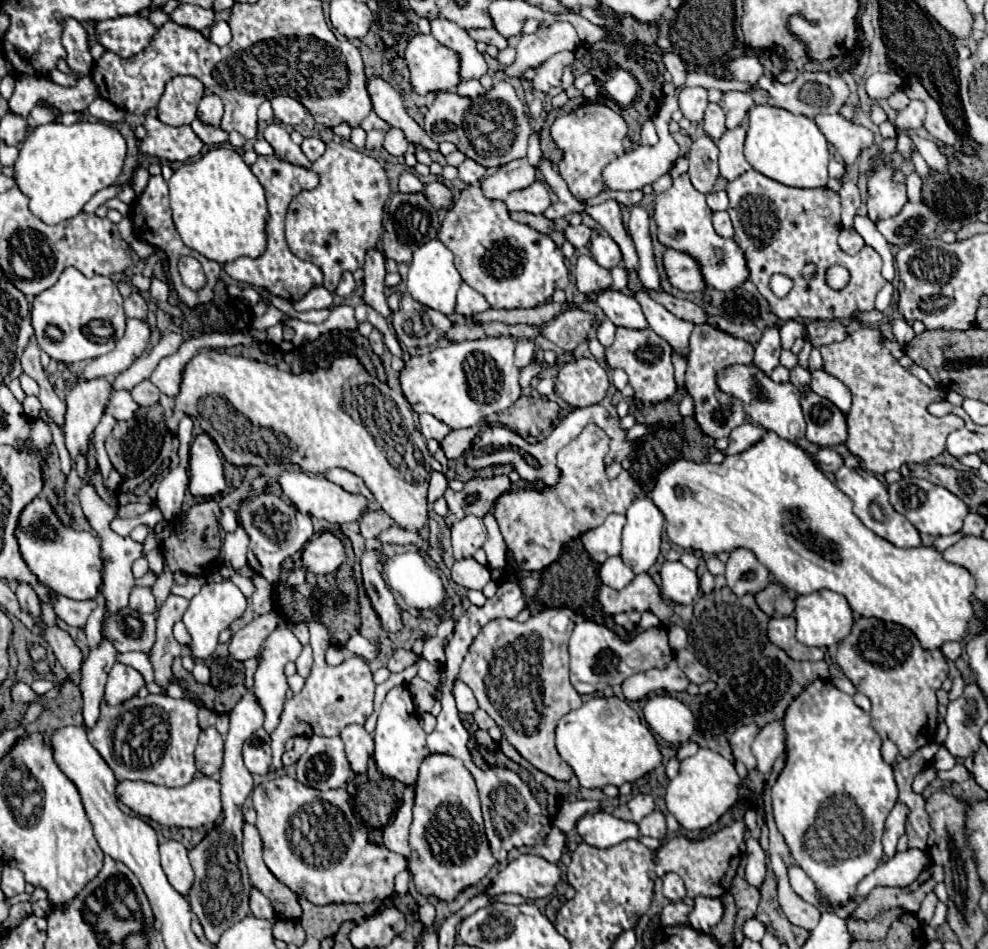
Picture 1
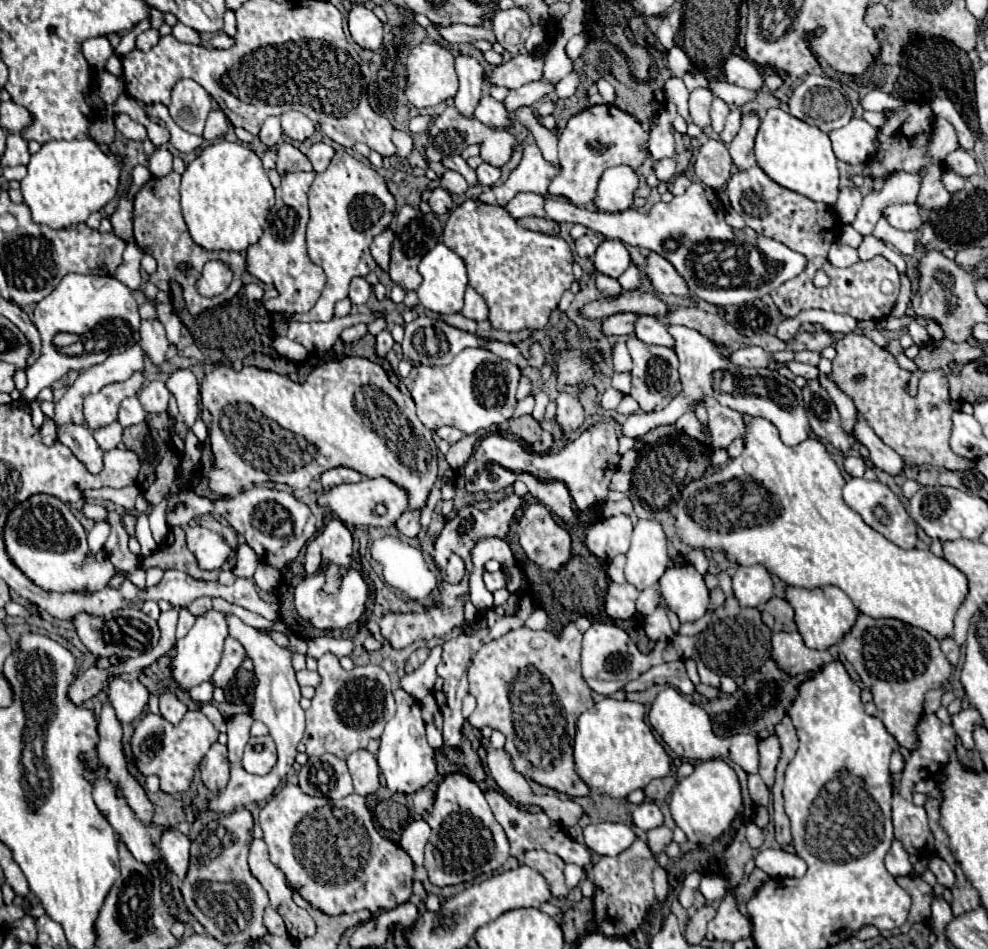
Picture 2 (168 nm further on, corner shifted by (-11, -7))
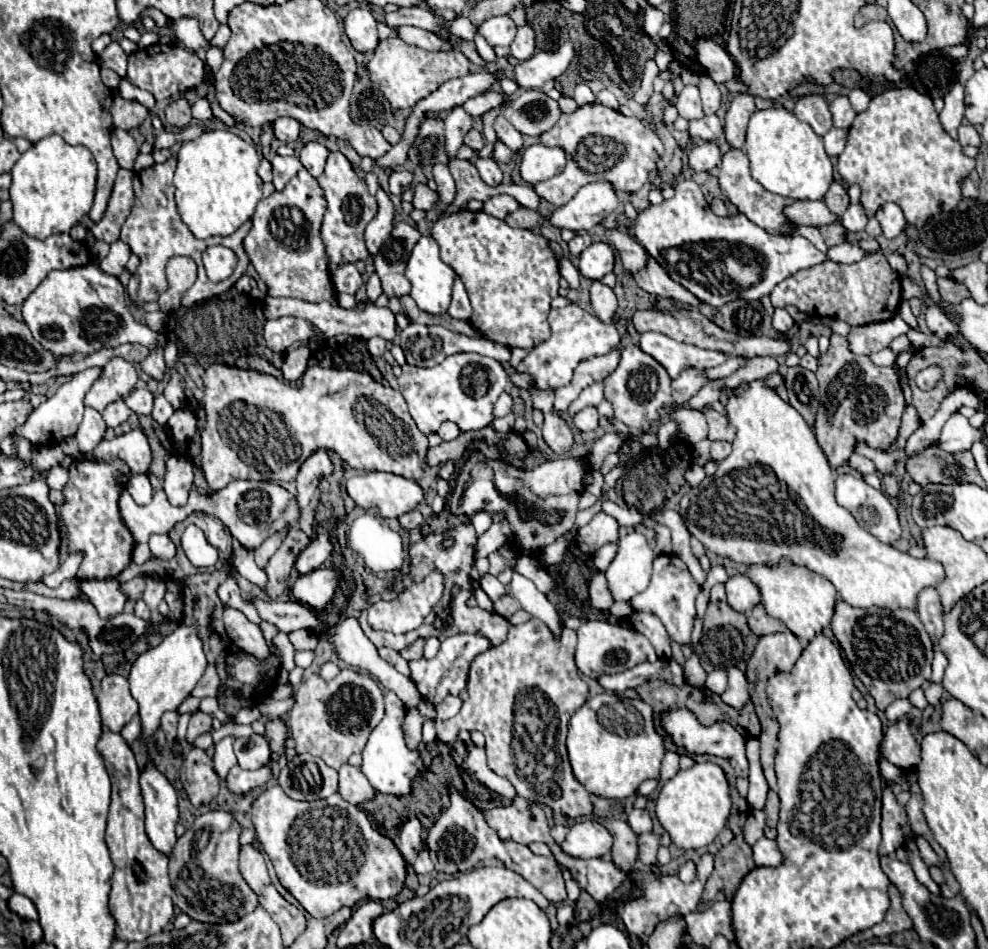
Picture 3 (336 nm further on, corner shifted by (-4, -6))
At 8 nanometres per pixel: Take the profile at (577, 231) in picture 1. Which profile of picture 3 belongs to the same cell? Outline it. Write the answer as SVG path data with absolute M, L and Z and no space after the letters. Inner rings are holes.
M585 232L585 234L577 234L577 236L569 242L569 250L571 250L573 256L579 256L587 246L589 246L589 234L587 234L587 232Z

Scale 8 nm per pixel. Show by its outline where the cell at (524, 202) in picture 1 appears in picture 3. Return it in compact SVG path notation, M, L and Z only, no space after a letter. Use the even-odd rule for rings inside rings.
M501 194L501 196L493 196L493 198L489 198L487 202L485 202L485 212L487 214L491 214L491 216L495 216L495 218L505 218L507 214L511 214L511 212L515 212L517 208L521 208L521 204L513 198L513 196L505 196L505 194Z

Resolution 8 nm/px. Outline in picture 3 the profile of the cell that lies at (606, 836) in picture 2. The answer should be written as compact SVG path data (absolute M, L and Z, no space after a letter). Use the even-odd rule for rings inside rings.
M585 820L571 826L561 848L575 858L601 858L611 850L613 834L599 822Z

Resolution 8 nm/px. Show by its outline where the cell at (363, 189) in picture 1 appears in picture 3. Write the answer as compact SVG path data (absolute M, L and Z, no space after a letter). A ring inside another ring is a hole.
M329 152L325 172L317 178L317 182L319 182L325 202L327 202L327 210L325 210L325 216L321 222L321 240L325 244L329 272L333 276L337 266L355 264L359 260L369 258L369 252L367 252L365 240L363 240L363 232L365 232L365 226L377 216L379 204L375 200L375 196L369 194L365 180L353 170L351 162L341 152Z

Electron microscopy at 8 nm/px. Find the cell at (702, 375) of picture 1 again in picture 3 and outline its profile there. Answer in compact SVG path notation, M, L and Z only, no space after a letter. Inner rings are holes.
M705 408L703 414L705 414L707 424L709 424L709 440L711 442L715 442L715 440L727 440L727 442L731 442L735 438L733 424L727 420L725 414L719 414L713 408Z

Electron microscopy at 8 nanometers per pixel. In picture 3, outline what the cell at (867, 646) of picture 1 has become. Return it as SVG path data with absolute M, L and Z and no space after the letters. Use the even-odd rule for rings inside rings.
M839 600L835 606L831 630L841 644L851 670L865 684L881 712L893 700L907 698L931 676L933 642L913 610L863 610Z

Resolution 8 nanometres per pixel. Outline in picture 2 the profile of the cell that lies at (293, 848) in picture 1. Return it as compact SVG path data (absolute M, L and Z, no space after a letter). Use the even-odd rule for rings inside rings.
M286 783L286 785L264 805L264 809L260 811L260 827L262 827L262 831L264 831L264 841L266 841L266 845L268 845L268 849L270 849L270 861L272 861L278 869L282 869L282 873L286 875L286 879L288 879L288 883L292 885L294 891L298 891L312 907L320 909L320 911L326 913L326 915L354 913L354 911L358 911L358 909L368 909L372 915L378 915L380 911L388 911L388 909L394 909L394 907L406 903L406 901L410 899L410 895L412 895L412 859L408 859L408 853L406 853L400 845L392 843L390 839L380 837L380 833L378 833L378 831L374 829L374 825L372 825L372 813L368 811L364 797L360 797L360 795L348 795L348 797L332 803L332 799L310 797L310 795L302 793L298 785Z

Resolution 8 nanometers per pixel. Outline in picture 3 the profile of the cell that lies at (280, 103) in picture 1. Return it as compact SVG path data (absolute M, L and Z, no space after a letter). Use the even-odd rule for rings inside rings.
M283 116L283 118L277 118L277 120L273 122L273 128L275 128L275 136L277 136L281 142L291 144L291 142L295 142L295 140L299 138L301 124L299 124L297 120L293 120L293 118Z

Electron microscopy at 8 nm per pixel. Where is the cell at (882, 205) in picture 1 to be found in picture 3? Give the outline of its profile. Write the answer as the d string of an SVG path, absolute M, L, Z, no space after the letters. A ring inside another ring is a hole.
M885 204L885 206L881 206L881 210L877 210L875 218L879 220L879 224L883 228L883 234L887 238L899 236L905 230L905 226L907 226L903 210L897 204Z

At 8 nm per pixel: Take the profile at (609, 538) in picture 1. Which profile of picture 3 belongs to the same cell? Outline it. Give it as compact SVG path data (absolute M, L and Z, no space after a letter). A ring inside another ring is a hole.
M599 512L591 518L591 522L587 526L577 530L575 542L581 552L595 554L601 546L605 546L609 542L617 542L617 534L619 534L617 520L609 514Z

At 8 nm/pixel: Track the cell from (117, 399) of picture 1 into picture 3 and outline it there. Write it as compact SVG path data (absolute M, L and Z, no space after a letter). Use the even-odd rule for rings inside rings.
M117 400L117 402L109 404L105 408L105 412L103 412L103 418L105 418L109 428L115 428L115 426L123 424L129 416L131 416L131 410L129 410L129 406L123 400Z

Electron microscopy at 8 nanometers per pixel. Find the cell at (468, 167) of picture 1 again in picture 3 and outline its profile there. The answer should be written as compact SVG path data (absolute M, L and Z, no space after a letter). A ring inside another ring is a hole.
M477 158L475 160L475 168L479 170L479 176L481 176L481 180L485 184L495 186L503 178L503 174L501 174L501 170L499 170L499 166L497 166L497 162L493 158Z

